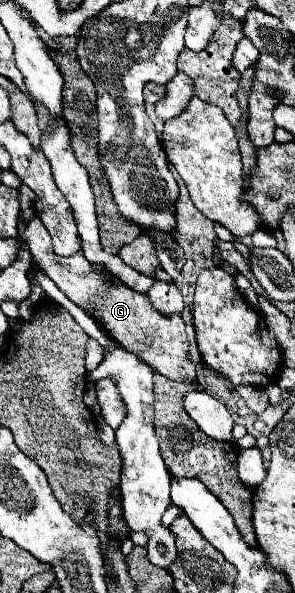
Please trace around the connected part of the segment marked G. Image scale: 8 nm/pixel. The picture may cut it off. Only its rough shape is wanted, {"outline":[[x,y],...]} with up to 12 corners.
{"outline":[[37,216],[19,218],[37,266],[123,348],[171,380],[195,380],[181,316],[57,256]]}

